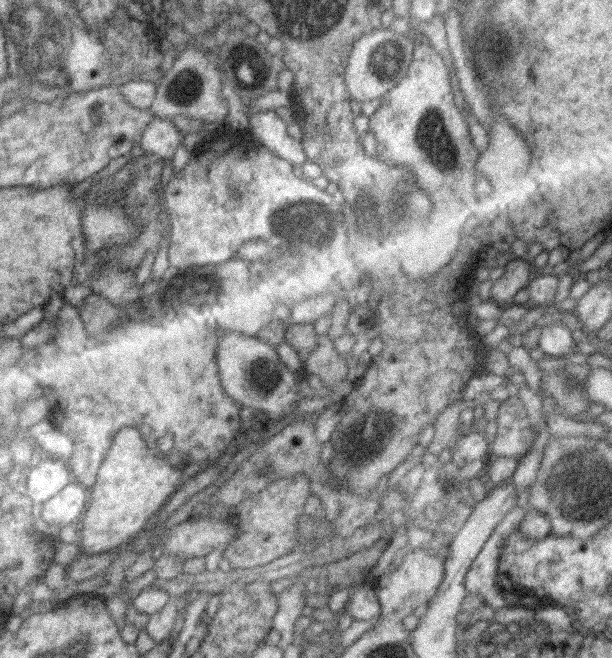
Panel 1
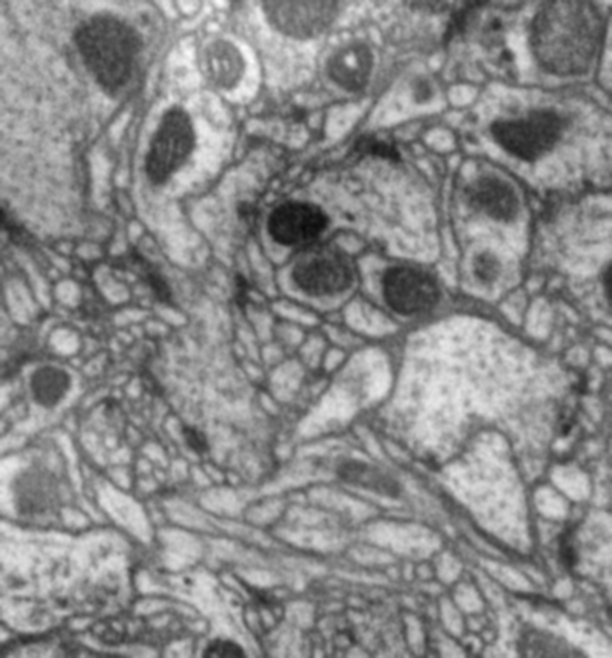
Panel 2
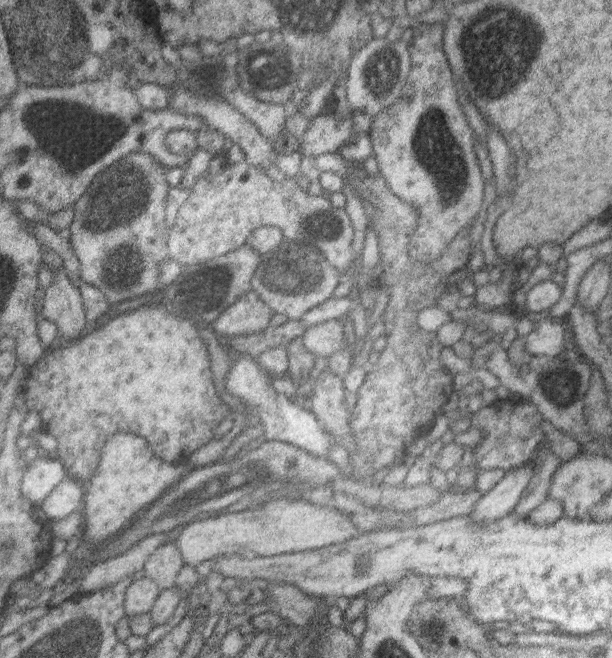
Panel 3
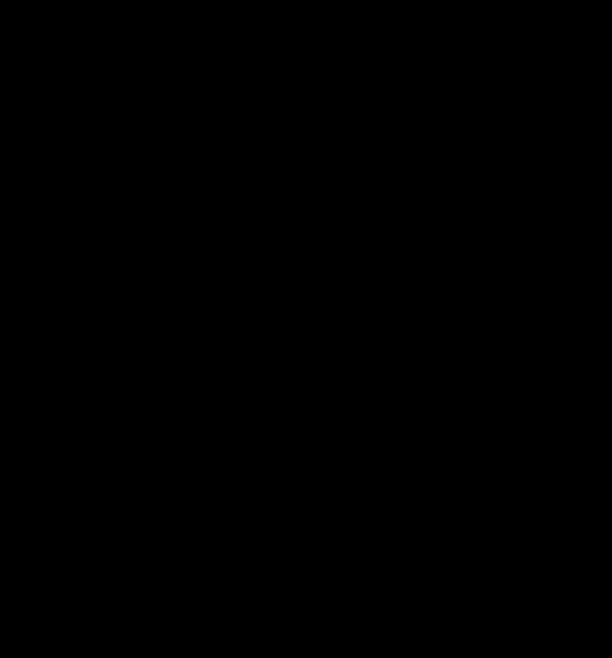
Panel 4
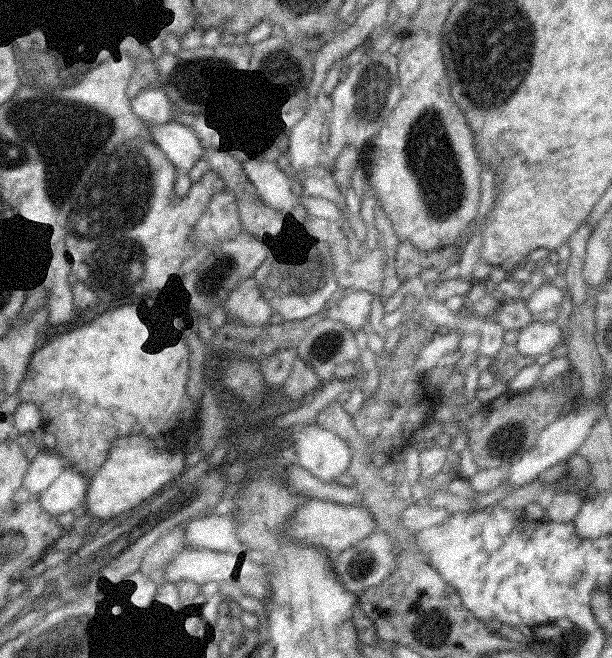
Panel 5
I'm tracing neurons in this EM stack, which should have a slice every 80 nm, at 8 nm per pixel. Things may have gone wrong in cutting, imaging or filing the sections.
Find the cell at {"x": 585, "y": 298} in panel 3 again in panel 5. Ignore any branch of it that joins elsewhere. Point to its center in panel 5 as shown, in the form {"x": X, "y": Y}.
{"x": 599, "y": 253}

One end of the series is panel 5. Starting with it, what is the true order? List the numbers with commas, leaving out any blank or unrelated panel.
5, 3, 2, 1

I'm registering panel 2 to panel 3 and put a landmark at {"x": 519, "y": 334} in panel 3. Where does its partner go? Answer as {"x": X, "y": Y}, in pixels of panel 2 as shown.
{"x": 92, "y": 334}

